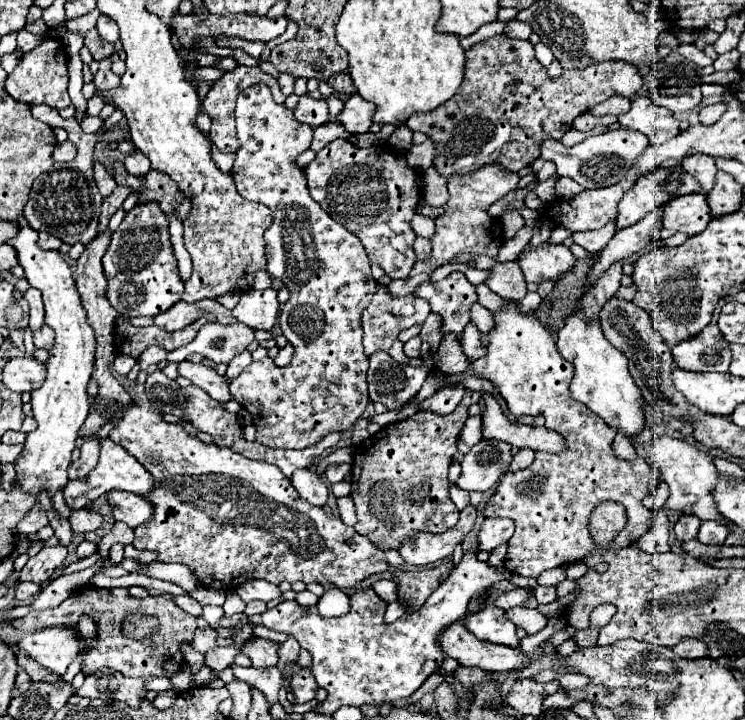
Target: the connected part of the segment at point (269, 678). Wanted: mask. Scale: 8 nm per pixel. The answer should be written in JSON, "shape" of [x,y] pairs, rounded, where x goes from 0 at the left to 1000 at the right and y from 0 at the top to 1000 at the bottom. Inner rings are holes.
{"shape":[[[313,926],[315,940],[321,946],[329,946],[337,954],[345,954],[348,960],[356,963],[361,976],[372,974],[372,963],[377,954],[377,932],[374,926],[353,926],[353,929],[342,929],[342,926]]]}

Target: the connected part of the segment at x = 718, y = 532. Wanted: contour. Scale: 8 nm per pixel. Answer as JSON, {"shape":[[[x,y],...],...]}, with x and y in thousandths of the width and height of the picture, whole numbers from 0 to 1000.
{"shape":[[[944,724],[941,726],[941,732],[938,732],[938,743],[936,743],[936,749],[941,751],[941,754],[949,754],[949,757],[968,757],[970,751],[973,751],[973,746],[976,746],[976,732],[973,729],[968,729],[968,726],[954,726],[954,724]]]}

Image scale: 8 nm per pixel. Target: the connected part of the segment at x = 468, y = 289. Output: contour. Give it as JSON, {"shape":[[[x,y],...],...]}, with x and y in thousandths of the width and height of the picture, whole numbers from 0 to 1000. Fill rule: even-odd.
{"shape":[[[619,376],[605,379],[600,388],[589,390],[589,393],[568,393],[568,396],[562,396],[557,401],[557,410],[573,415],[576,424],[579,424],[579,432],[584,432],[584,435],[589,435],[595,440],[595,457],[592,457],[595,463],[613,463],[613,465],[619,465],[621,454],[630,449],[630,429],[640,418],[638,399],[627,390],[627,385]]]}

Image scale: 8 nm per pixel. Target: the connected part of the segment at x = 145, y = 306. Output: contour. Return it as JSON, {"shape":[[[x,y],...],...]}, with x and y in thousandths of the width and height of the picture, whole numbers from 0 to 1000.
{"shape":[[[189,282],[170,293],[149,329],[149,340],[138,357],[138,374],[146,393],[144,415],[160,438],[208,440],[243,418],[248,390],[240,382],[238,357],[227,335],[227,307],[213,282]]]}

